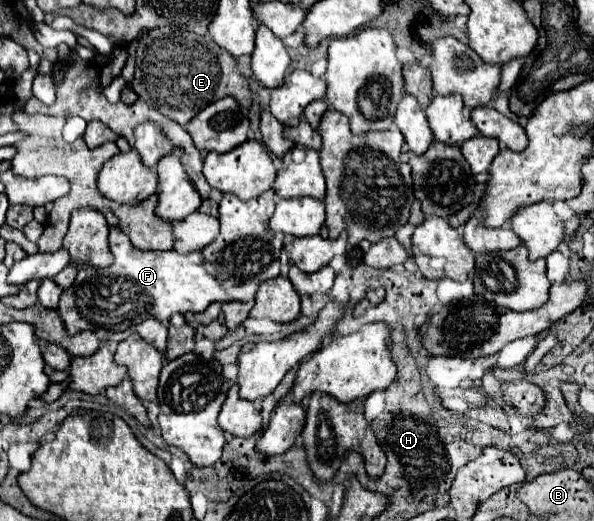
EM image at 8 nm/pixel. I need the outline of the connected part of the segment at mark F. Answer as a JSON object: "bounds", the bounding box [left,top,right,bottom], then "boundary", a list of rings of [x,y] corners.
{"bounds":[58,227,230,335],"boundary":[[[110,227],[108,241],[110,241],[110,251],[114,255],[114,263],[106,269],[92,267],[90,263],[88,265],[78,263],[76,265],[78,275],[74,283],[62,291],[58,313],[70,335],[78,335],[80,331],[110,331],[110,333],[126,331],[132,325],[146,321],[148,317],[154,317],[158,321],[168,321],[174,313],[188,313],[188,311],[198,313],[214,301],[218,303],[230,301],[226,291],[220,287],[220,283],[206,273],[204,257],[200,253],[180,255],[176,251],[140,251],[130,243],[130,239],[118,227]]]}

